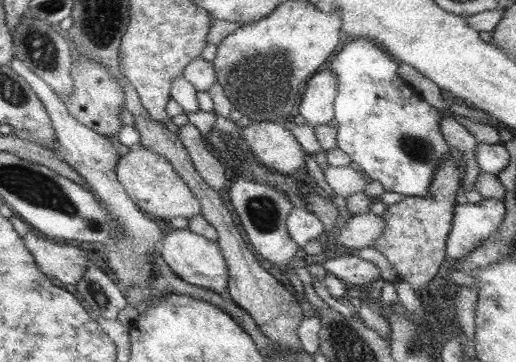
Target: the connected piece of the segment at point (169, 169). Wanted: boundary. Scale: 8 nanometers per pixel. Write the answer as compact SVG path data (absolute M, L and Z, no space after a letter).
M139 143L133 144L129 149L130 151L122 156L118 165L119 181L122 181L131 199L144 213L163 220L185 217L189 221L202 214L201 202L167 157L145 149Z

